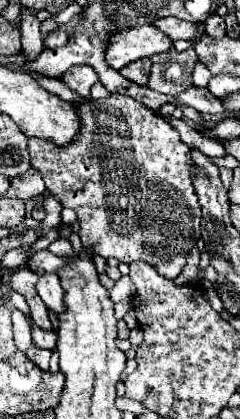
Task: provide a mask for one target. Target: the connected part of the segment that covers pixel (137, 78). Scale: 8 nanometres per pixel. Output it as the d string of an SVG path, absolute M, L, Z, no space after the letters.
M150 58L136 60L136 62L126 64L126 66L120 70L120 74L122 74L124 78L128 78L130 82L136 82L136 84L140 84L140 86L146 86L146 84L148 84L148 76L150 76L150 66L152 66Z

